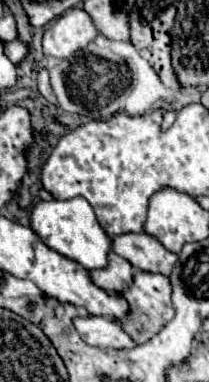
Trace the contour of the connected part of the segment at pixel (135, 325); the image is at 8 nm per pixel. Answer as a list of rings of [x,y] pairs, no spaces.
[[[137,271],[133,275],[131,285],[125,291],[119,291],[123,299],[129,303],[129,313],[123,319],[113,319],[123,327],[123,331],[137,343],[143,345],[147,339],[157,335],[163,325],[167,325],[173,319],[173,307],[171,307],[171,283],[165,275],[159,273],[147,273],[147,271]]]

